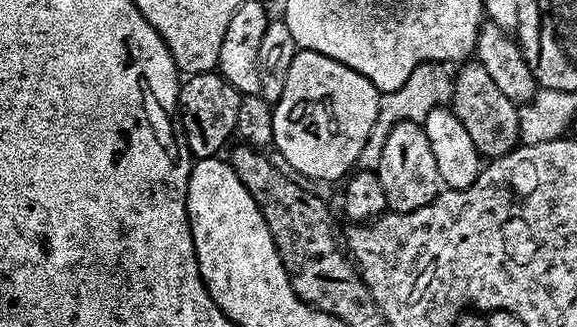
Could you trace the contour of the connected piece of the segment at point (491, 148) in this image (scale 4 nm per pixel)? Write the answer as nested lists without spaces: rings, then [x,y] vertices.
[[[467,60],[459,69],[462,70],[452,77],[452,108],[460,123],[464,123],[468,135],[472,135],[472,143],[476,143],[479,154],[486,159],[511,153],[520,141],[519,106],[510,101],[508,95],[500,95],[500,87],[496,87],[496,83],[478,60]]]

